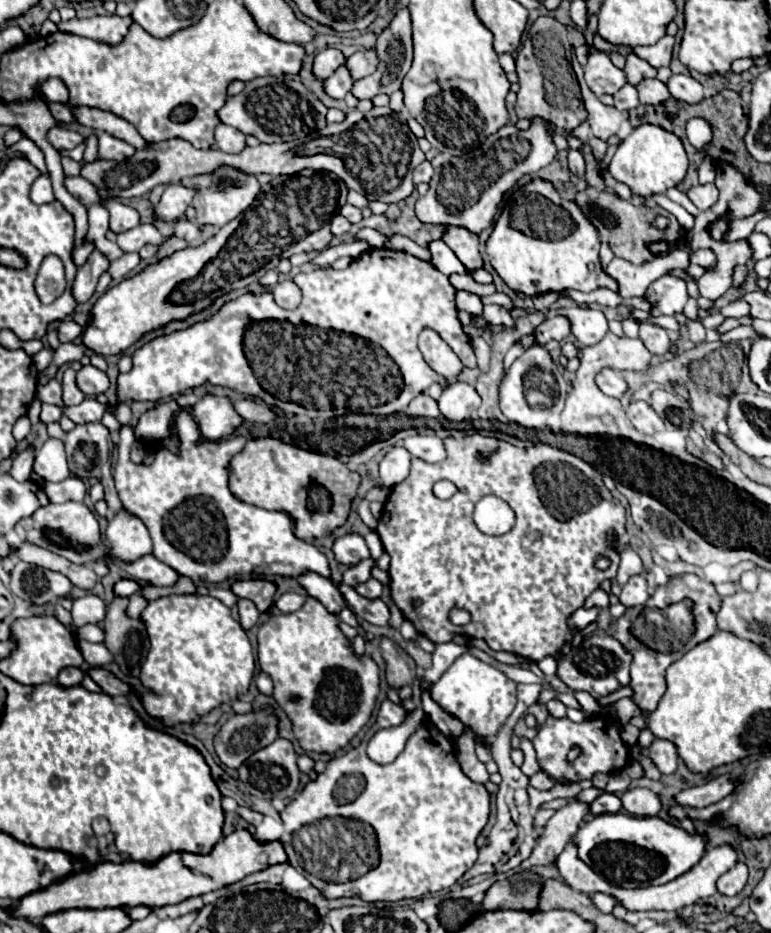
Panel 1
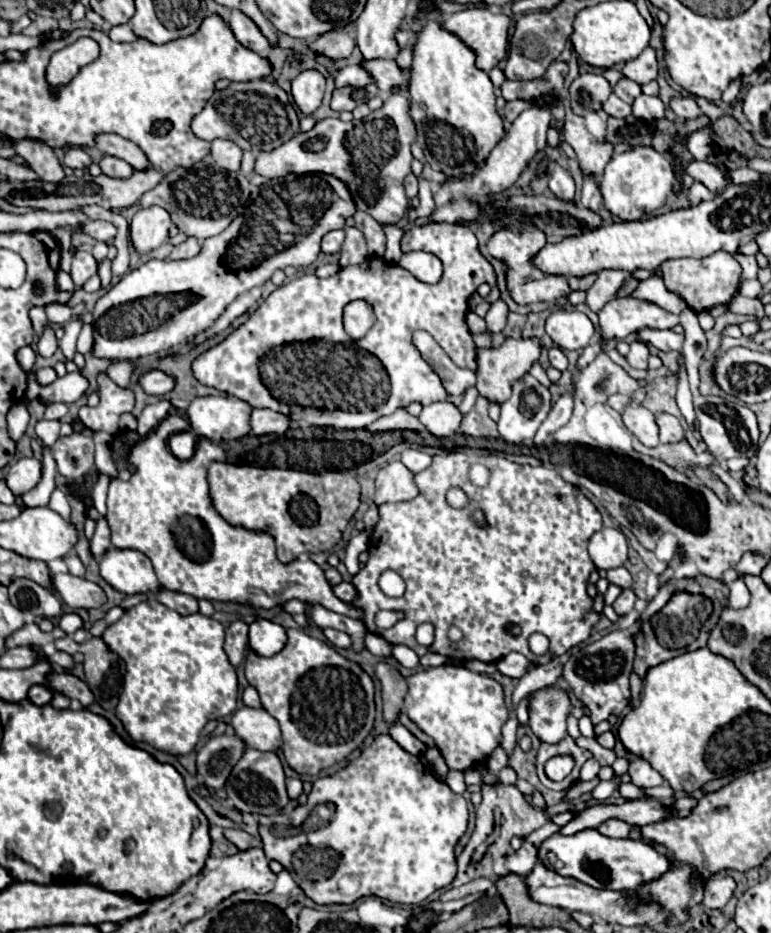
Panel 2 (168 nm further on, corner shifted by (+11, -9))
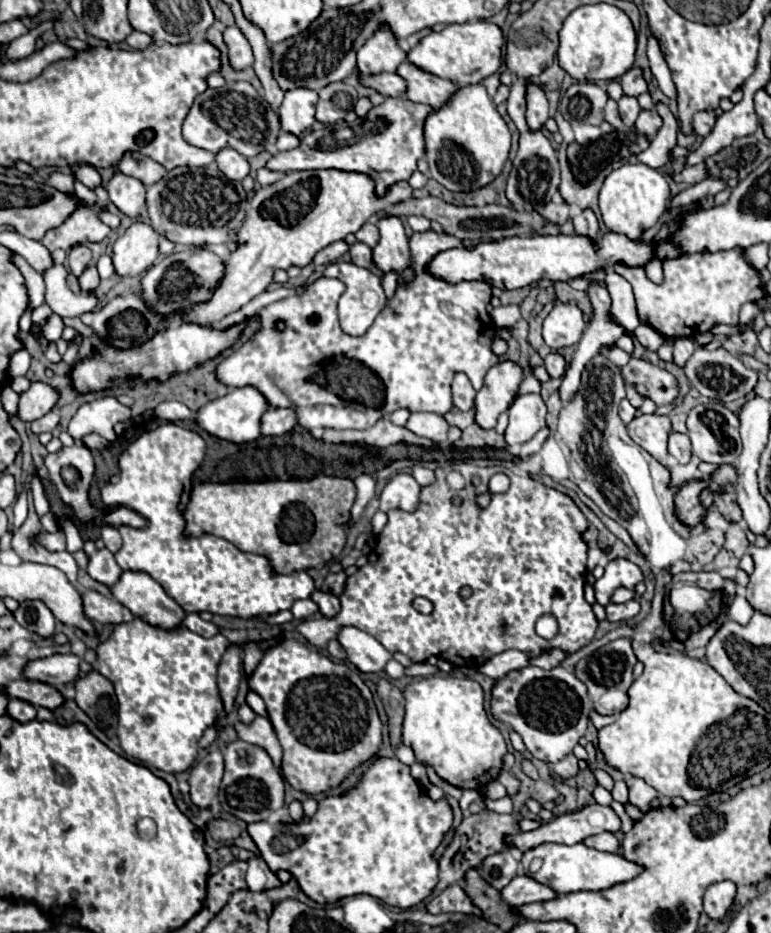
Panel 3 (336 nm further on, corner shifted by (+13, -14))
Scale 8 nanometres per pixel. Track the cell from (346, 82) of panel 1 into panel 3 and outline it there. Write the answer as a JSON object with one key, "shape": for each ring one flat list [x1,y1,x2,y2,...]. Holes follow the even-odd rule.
{"shape":[[376,74,376,76,362,76,362,84,378,90,386,96,404,96,406,94,406,80,398,74]]}

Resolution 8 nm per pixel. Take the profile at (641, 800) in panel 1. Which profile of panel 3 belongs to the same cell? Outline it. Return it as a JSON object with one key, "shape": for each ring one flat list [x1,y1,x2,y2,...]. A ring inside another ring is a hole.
{"shape":[[602,832,602,834,590,836,584,840,584,844,590,848,596,848,596,850,602,850,602,852,616,852,620,848,620,844,612,832]]}

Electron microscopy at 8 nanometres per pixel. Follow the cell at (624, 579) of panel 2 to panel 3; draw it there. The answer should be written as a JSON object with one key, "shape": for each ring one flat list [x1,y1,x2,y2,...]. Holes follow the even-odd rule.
{"shape":[[614,558,606,564,604,568,604,576,600,580,596,580,594,584,594,592,596,592,596,602,606,606,614,594,616,588,624,586,624,588,630,588,634,590,634,586,642,580,642,570,626,560,626,558]]}

